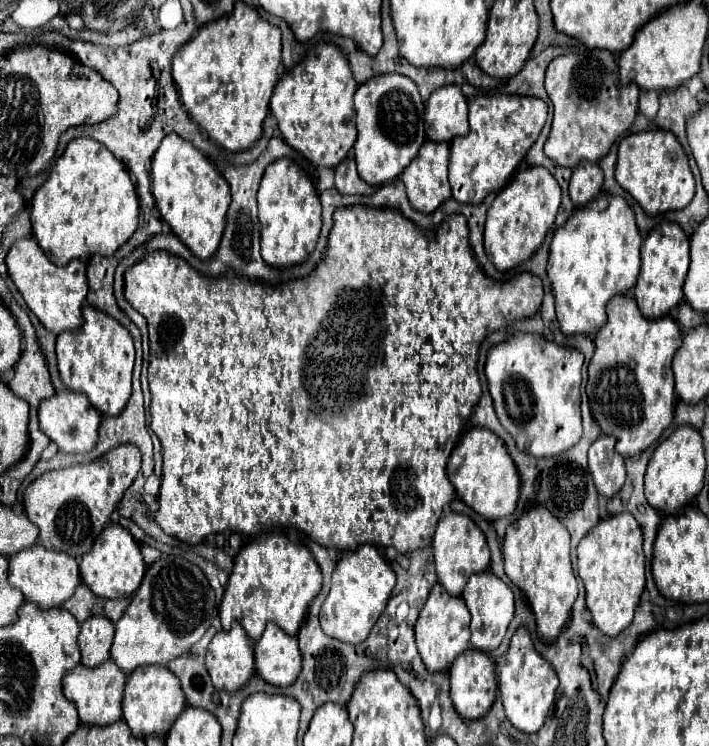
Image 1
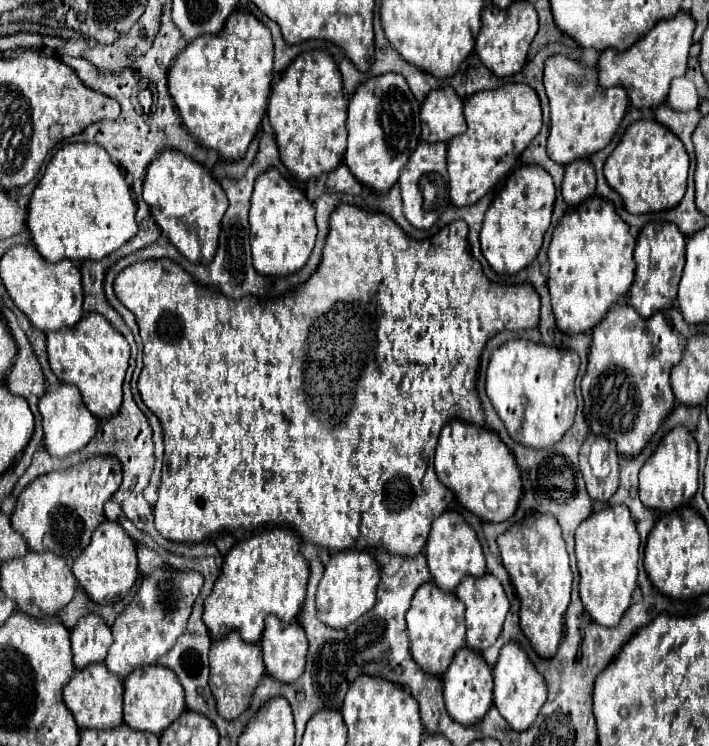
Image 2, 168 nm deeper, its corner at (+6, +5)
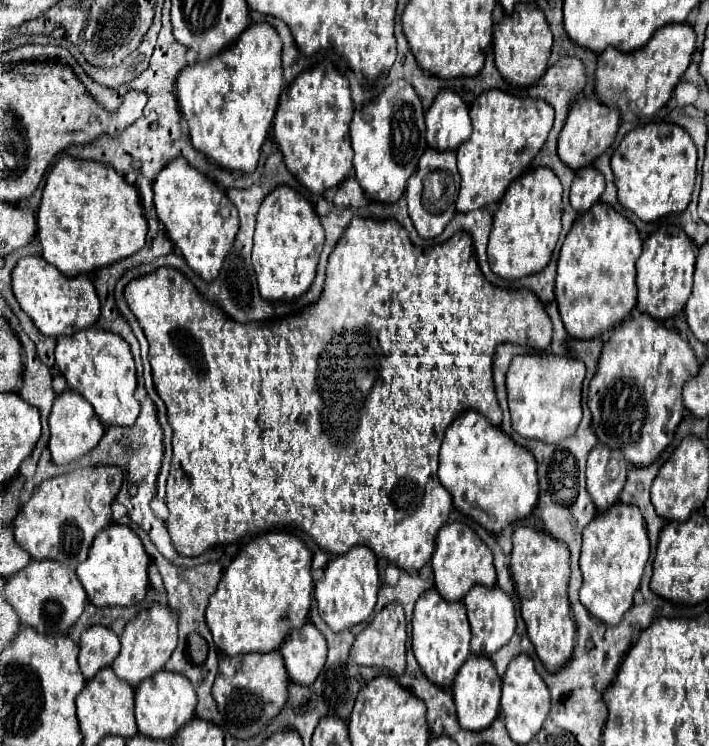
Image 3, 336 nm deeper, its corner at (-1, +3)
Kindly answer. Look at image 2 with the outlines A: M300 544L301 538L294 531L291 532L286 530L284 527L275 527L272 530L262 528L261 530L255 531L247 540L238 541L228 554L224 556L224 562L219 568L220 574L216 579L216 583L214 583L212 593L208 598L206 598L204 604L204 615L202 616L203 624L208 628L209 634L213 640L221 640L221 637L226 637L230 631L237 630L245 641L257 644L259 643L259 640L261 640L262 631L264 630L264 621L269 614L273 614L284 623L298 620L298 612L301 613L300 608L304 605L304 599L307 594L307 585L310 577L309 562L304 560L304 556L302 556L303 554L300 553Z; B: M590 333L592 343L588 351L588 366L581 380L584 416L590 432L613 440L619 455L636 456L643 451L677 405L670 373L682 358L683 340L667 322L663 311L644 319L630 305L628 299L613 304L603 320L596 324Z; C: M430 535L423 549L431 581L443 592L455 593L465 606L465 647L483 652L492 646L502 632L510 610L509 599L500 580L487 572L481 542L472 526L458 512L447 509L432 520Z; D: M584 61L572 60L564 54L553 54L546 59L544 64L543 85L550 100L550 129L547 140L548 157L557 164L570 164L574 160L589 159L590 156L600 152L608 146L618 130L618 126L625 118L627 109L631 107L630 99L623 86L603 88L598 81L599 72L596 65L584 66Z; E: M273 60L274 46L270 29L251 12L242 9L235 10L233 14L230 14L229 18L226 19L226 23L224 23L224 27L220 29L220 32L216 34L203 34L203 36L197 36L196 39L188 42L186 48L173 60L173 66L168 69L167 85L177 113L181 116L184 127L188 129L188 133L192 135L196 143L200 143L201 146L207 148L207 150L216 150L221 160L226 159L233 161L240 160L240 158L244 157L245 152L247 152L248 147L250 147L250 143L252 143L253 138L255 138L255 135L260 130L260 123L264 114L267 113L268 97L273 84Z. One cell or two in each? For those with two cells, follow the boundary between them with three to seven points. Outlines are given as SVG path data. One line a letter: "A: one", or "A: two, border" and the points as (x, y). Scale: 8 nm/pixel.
A: one
B: one
C: two, border (487, 572), (480, 576), (466, 575), (457, 584), (455, 592)
D: one
E: one

